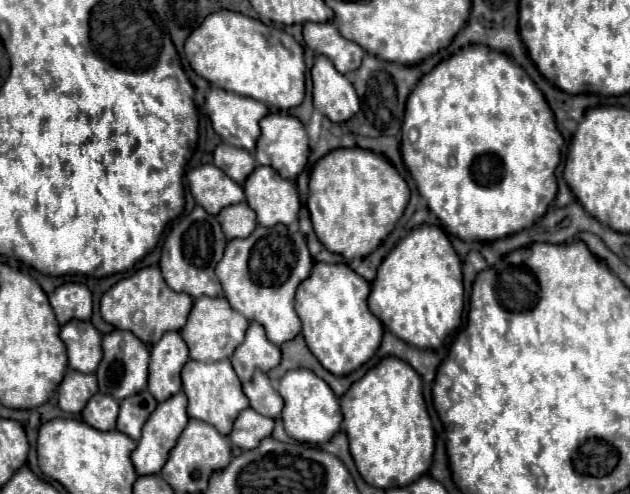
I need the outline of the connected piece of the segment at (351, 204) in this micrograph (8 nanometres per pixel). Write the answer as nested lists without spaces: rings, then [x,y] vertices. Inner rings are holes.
[[[339,148],[323,156],[311,172],[307,208],[319,242],[345,260],[369,256],[395,228],[409,202],[409,188],[395,166],[363,148]]]

